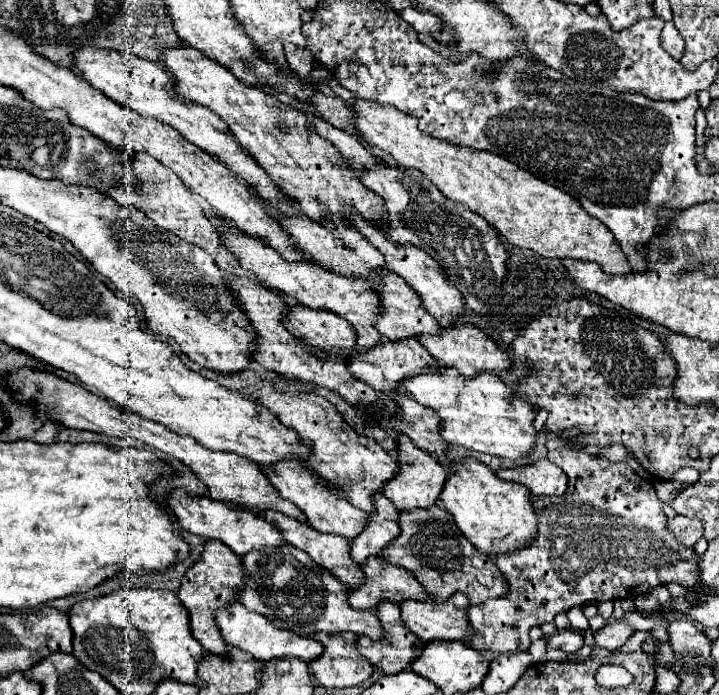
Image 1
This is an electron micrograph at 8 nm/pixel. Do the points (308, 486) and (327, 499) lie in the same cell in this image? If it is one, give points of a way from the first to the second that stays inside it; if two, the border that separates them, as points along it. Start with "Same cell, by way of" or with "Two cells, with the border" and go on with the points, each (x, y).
Same cell, by way of (316, 493)

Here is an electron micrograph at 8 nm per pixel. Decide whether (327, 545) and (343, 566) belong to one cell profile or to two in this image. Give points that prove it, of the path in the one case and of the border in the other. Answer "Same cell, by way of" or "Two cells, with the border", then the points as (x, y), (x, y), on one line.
Same cell, by way of (337, 554)

